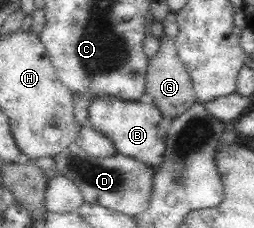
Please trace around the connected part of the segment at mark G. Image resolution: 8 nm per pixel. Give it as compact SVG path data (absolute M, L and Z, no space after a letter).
M167 35L160 37L159 50L150 58L146 82L146 99L157 105L163 116L171 120L198 102L190 75L184 68L183 61L179 59L175 39Z

